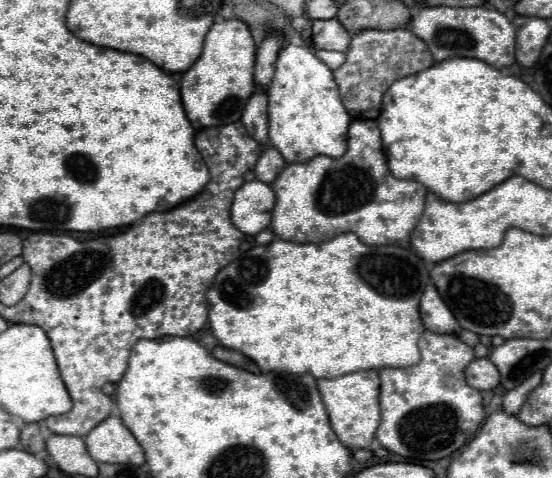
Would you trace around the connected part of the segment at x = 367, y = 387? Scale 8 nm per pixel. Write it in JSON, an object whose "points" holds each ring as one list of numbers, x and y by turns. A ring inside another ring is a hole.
{"points":[[364,370,346,374,332,380,318,380,318,390,322,394,324,406,330,416,332,430,340,438,340,442,352,450,356,448,370,448,374,442,376,428,380,424,380,380,376,370]]}

